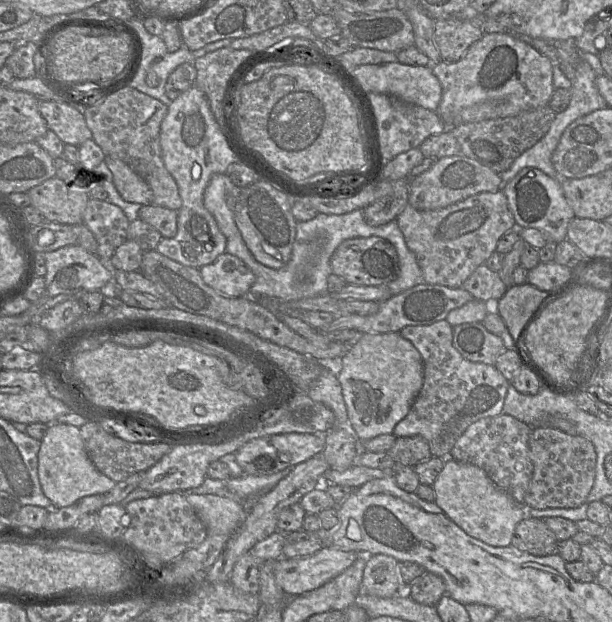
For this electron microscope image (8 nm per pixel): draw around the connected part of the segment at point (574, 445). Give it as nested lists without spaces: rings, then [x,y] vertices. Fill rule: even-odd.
[[[533,428],[529,448],[533,474],[525,494],[527,509],[577,508],[588,497],[595,481],[596,450],[585,437],[570,435],[554,428]]]

